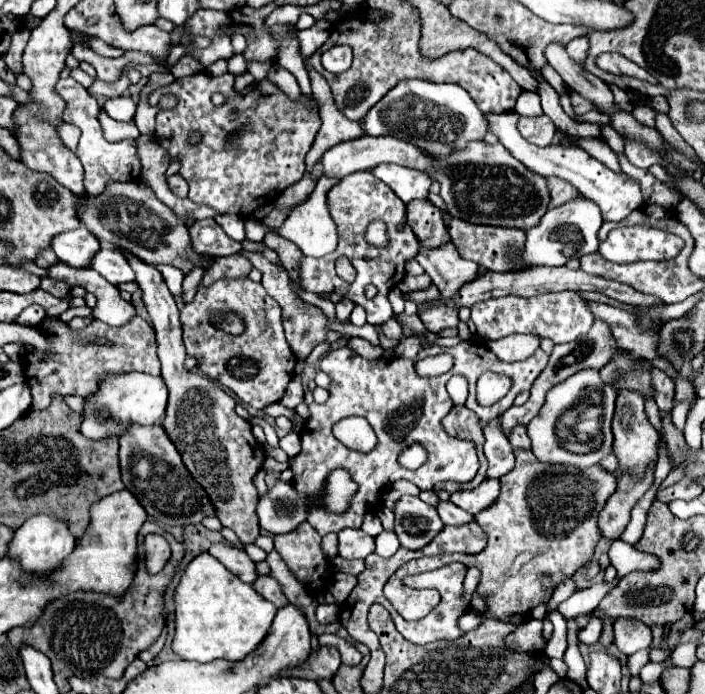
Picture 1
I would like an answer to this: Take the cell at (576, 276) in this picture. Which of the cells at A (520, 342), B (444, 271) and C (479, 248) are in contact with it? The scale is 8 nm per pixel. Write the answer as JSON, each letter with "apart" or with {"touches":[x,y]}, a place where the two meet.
{"A":"apart","B":{"touches":[461,287]},"C":{"touches":[501,271]}}

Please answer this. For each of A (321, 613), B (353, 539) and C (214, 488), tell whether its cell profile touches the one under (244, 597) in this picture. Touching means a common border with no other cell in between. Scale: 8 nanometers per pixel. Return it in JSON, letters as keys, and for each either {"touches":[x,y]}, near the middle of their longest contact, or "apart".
{"A":"apart","B":"apart","C":"apart"}

